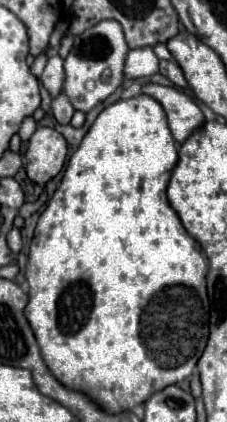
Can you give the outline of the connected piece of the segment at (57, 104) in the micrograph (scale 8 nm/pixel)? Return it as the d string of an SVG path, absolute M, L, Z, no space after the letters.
M60 94L58 98L54 98L52 102L52 112L54 112L54 118L58 124L70 124L72 120L72 114L74 114L74 108L72 104L68 102L68 98L64 94Z

